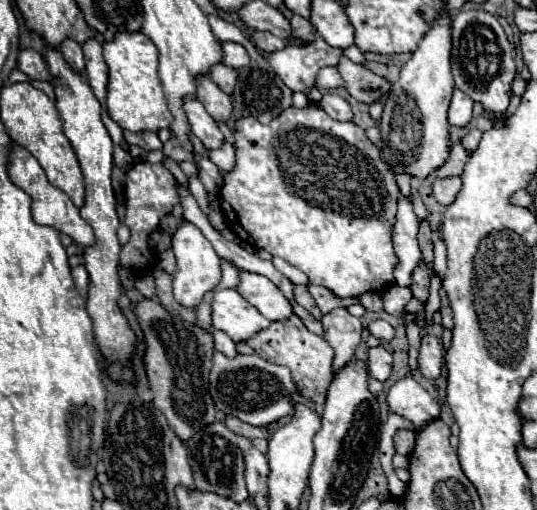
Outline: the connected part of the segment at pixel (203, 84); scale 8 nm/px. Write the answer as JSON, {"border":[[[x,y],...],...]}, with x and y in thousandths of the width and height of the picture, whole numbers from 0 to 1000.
{"border":[[[389,151],[367,155],[367,194],[378,202],[378,210],[400,237],[423,241],[430,233],[434,225],[430,190],[419,186]]]}

